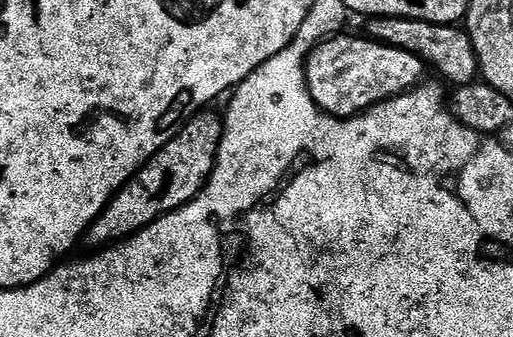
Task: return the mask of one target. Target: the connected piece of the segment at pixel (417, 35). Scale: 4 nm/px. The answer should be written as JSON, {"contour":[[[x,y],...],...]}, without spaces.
{"contour":[[[372,17],[365,30],[366,37],[392,46],[405,52],[413,52],[428,67],[431,66],[440,74],[440,79],[448,78],[452,87],[468,86],[480,77],[479,56],[473,46],[473,40],[467,35],[462,25],[437,24],[416,18],[380,18]]]}

